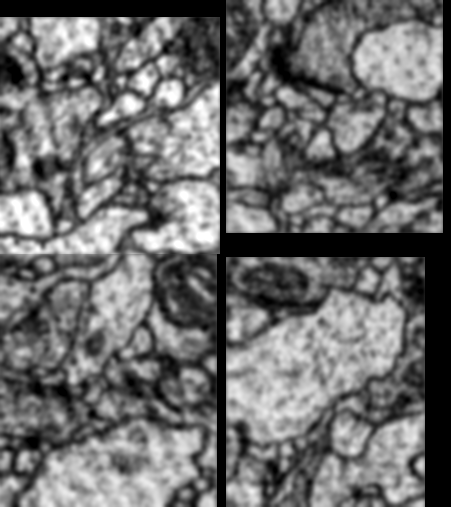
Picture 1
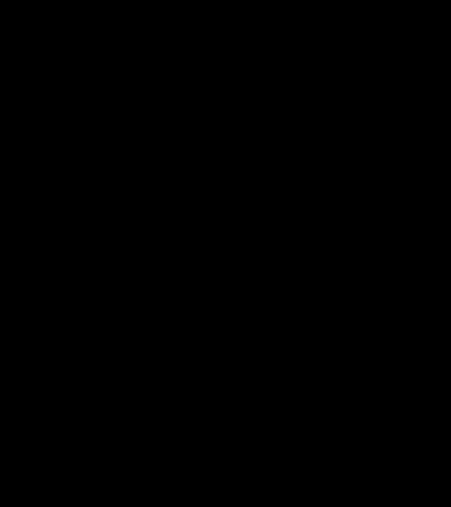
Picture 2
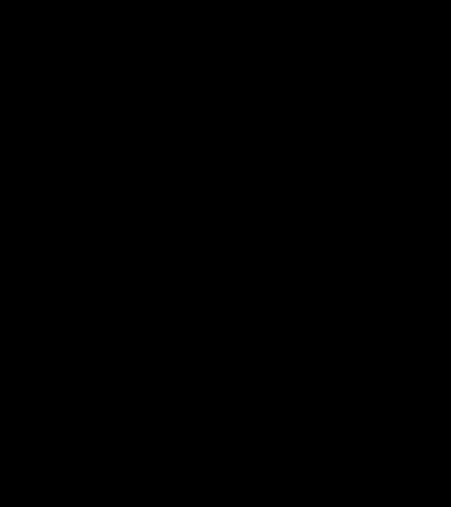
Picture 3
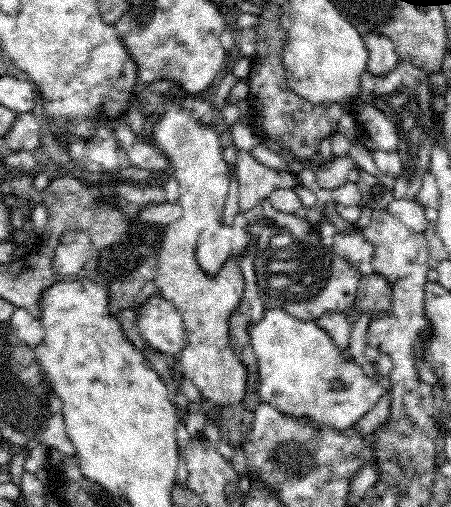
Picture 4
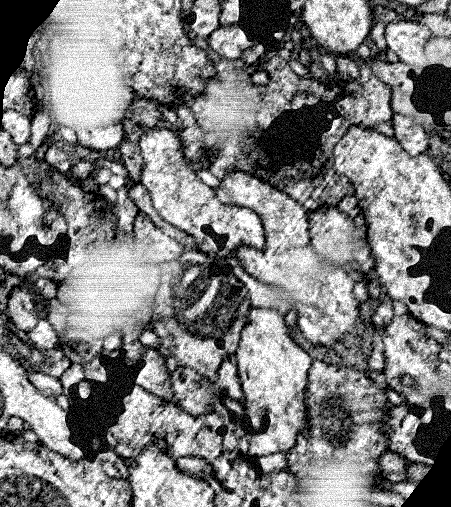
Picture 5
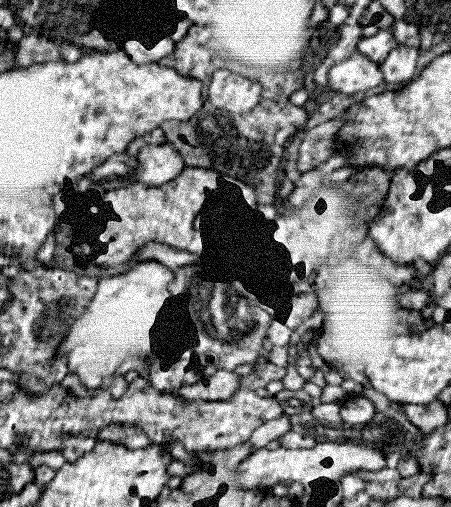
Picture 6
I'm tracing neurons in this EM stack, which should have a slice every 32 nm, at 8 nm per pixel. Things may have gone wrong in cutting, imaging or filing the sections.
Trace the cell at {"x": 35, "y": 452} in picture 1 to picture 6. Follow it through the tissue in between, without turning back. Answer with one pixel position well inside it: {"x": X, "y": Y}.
{"x": 44, "y": 475}

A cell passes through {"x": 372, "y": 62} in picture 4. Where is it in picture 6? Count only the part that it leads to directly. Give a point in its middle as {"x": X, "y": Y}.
{"x": 428, "y": 417}

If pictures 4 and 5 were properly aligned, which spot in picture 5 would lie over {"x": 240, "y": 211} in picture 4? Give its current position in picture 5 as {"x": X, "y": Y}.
{"x": 182, "y": 248}

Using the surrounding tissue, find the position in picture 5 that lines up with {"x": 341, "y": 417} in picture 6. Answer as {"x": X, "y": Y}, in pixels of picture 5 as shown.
{"x": 31, "y": 330}

